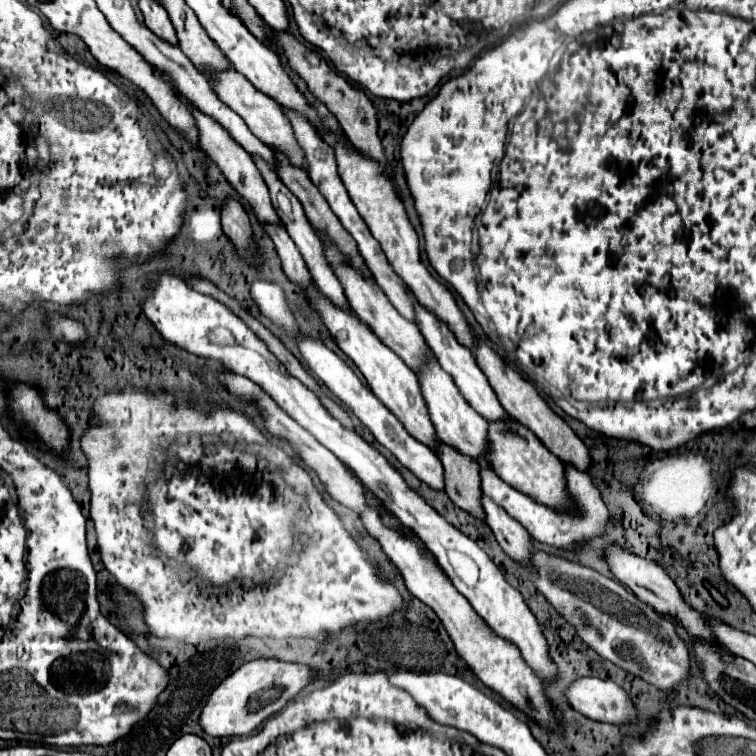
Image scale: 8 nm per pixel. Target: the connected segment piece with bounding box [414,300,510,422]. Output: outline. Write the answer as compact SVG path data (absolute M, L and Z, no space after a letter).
M414 300L414 308L416 308L416 320L418 320L416 326L420 328L422 336L424 336L426 342L428 342L428 346L432 348L432 352L434 352L438 364L452 376L452 380L454 380L456 388L460 390L460 394L464 396L464 400L468 400L468 404L470 404L476 412L480 412L480 416L484 416L484 418L490 420L490 422L506 422L506 420L510 420L510 416L508 416L508 412L502 408L502 404L500 404L496 392L494 392L492 386L488 384L488 378L486 378L484 372L478 368L478 364L476 364L474 356L472 356L472 352L468 352L468 348L456 344L456 338L452 338L452 334L448 332L448 326L444 326L444 322L436 320L436 316L434 316L432 312L428 312L426 308L422 308L416 300Z

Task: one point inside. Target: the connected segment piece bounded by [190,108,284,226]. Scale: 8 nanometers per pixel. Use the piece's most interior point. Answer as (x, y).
(239, 169)

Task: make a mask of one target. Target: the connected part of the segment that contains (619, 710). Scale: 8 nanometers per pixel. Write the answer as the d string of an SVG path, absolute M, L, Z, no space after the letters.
M580 678L568 686L572 708L588 718L610 724L636 724L638 714L624 688L600 678Z

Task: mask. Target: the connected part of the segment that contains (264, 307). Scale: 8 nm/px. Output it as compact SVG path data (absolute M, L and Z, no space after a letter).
M254 280L250 284L250 294L266 318L274 320L286 332L298 332L298 326L294 322L294 316L288 308L288 302L280 286L266 280Z

